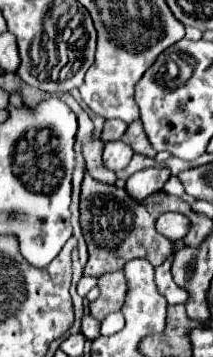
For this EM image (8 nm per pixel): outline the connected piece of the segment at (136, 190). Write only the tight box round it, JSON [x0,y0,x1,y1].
[126,166,170,202]

